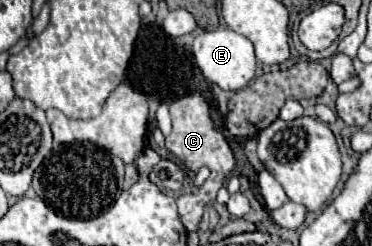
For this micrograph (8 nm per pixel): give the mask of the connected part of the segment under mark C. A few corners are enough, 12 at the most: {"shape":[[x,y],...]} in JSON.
{"shape":[[200,92],[171,102],[165,147],[188,170],[210,170],[198,190],[216,200],[236,166]]}

